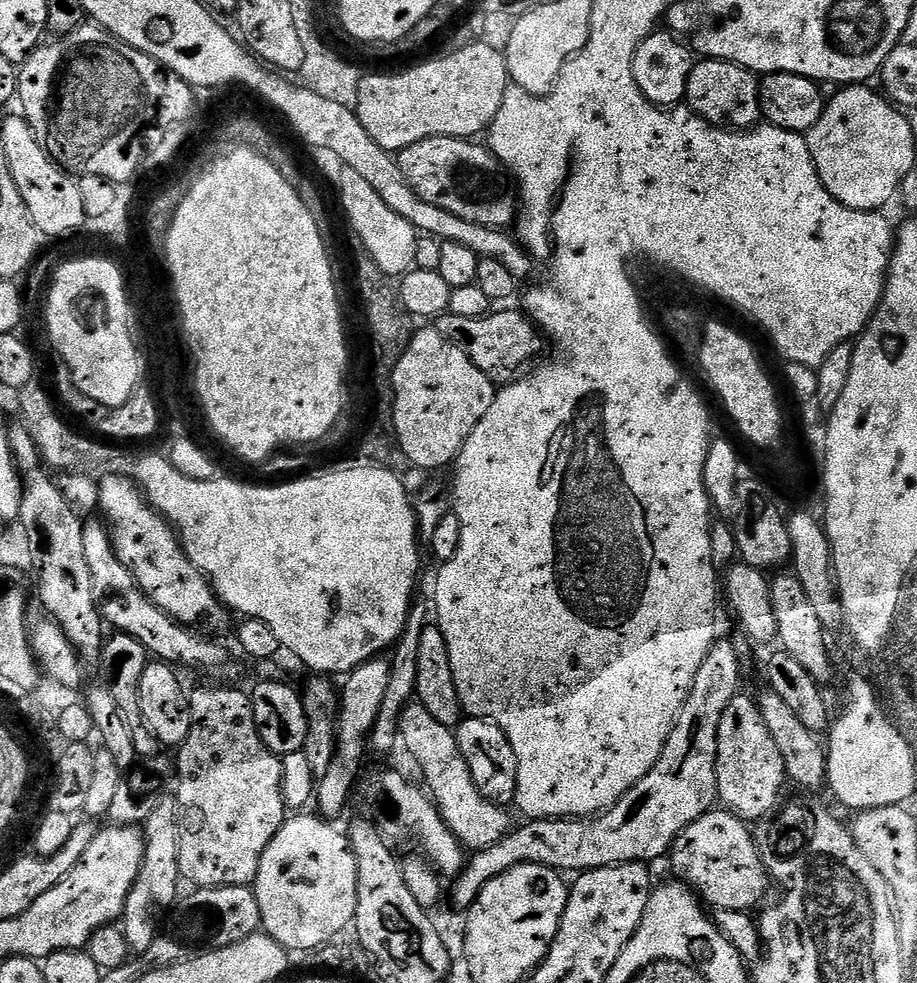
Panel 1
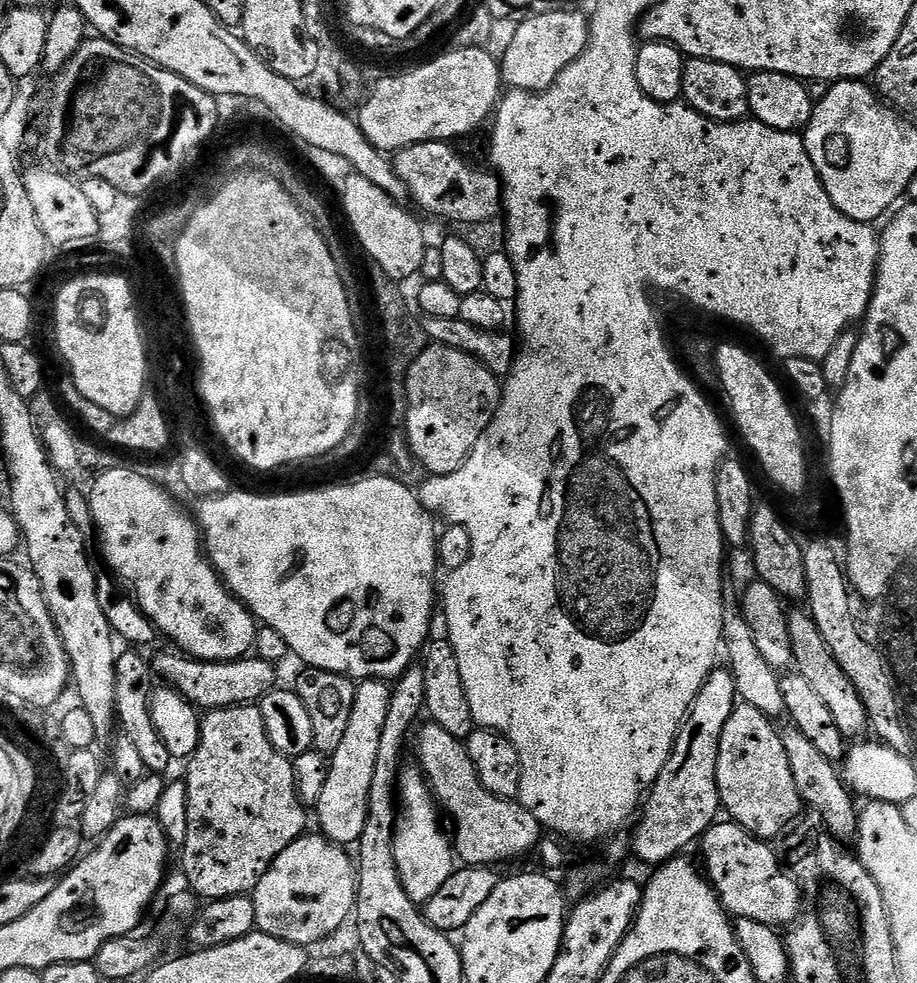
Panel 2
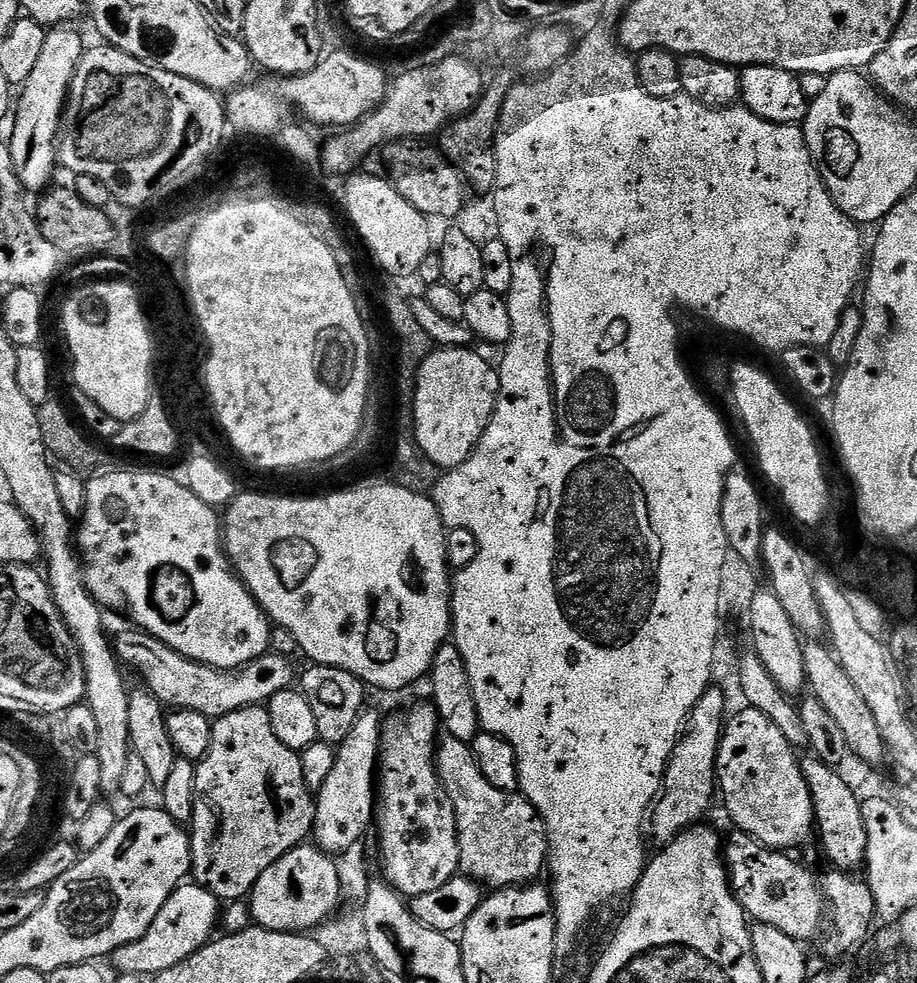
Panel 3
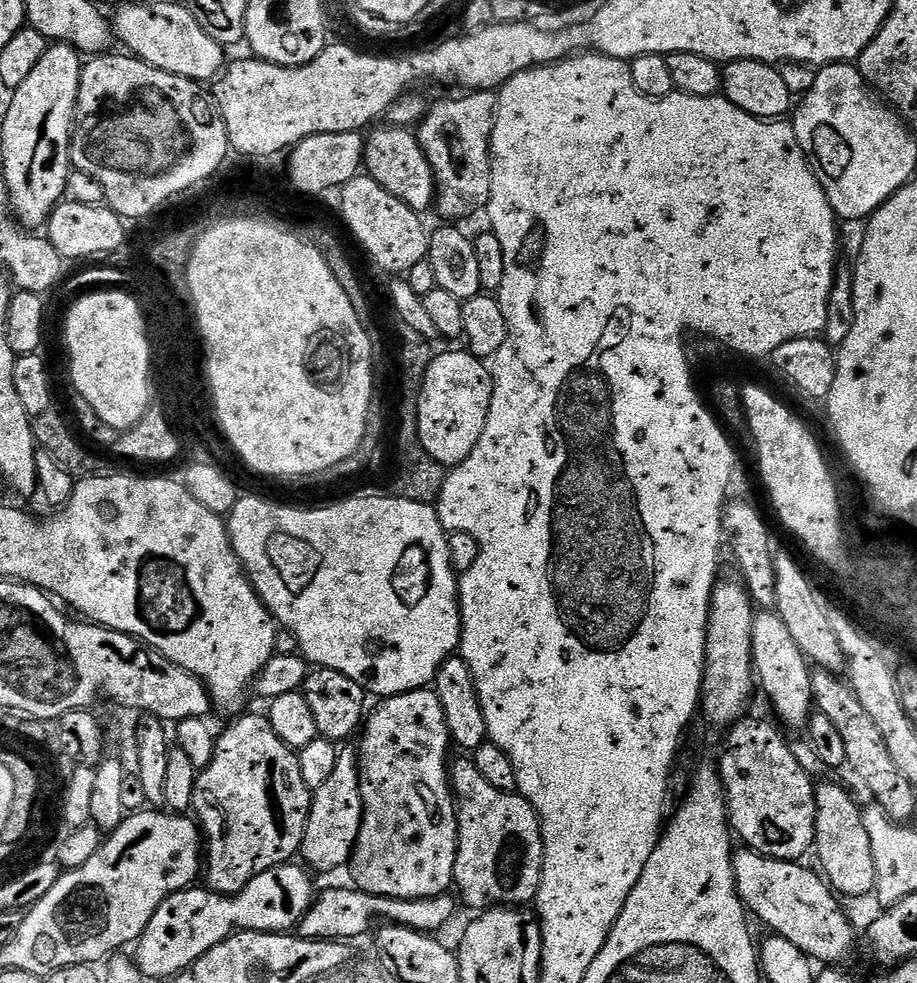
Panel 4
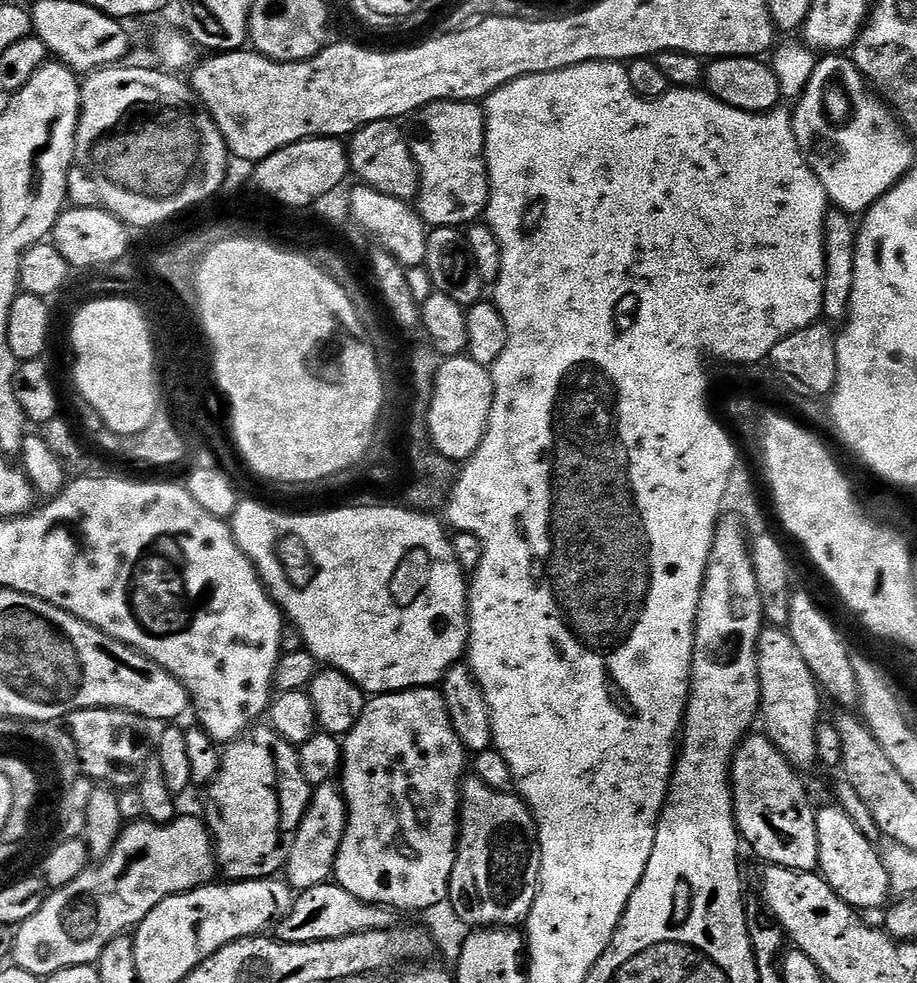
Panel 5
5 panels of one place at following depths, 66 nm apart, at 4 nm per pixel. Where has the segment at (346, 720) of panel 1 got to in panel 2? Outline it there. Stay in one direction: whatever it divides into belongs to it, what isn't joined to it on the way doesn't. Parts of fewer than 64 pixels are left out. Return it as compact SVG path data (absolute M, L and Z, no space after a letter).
M362 680L356 684L354 704L350 710L350 722L338 750L331 753L328 760L326 782L316 800L314 811L320 819L319 831L325 840L341 846L355 845L363 832L368 816L368 790L374 776L375 762L378 759L379 738L382 737L383 723L386 722L390 707L392 689L382 680Z

